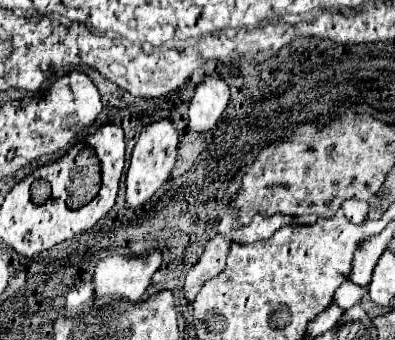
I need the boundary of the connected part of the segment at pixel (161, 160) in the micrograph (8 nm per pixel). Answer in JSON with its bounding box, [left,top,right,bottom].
[127,118,179,208]

